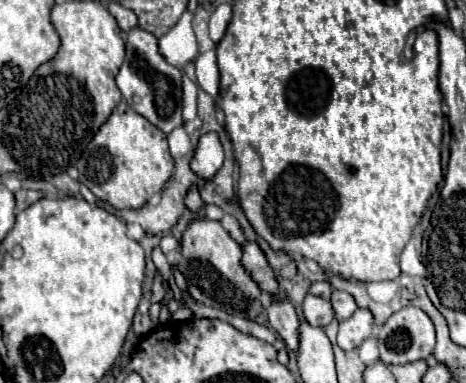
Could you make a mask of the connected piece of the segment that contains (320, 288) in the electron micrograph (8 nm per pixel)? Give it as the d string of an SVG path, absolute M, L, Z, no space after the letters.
M314 282L314 284L310 286L310 294L320 296L320 298L324 298L324 300L330 300L332 290L334 290L334 288L332 288L330 282Z

